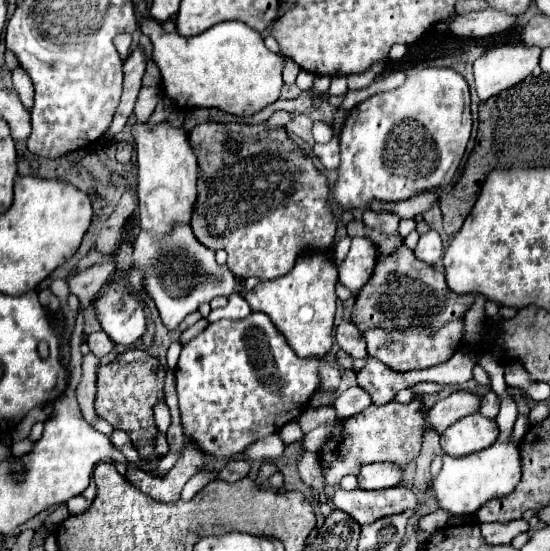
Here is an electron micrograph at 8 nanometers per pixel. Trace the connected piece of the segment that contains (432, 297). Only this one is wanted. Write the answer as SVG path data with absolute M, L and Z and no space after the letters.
M400 244L390 254L378 250L374 274L356 296L356 304L352 308L352 324L356 324L362 336L366 336L370 328L426 328L430 332L436 332L444 324L460 320L472 308L472 304L474 294L454 294L446 286L444 274L438 268L416 260L414 252L406 244Z

